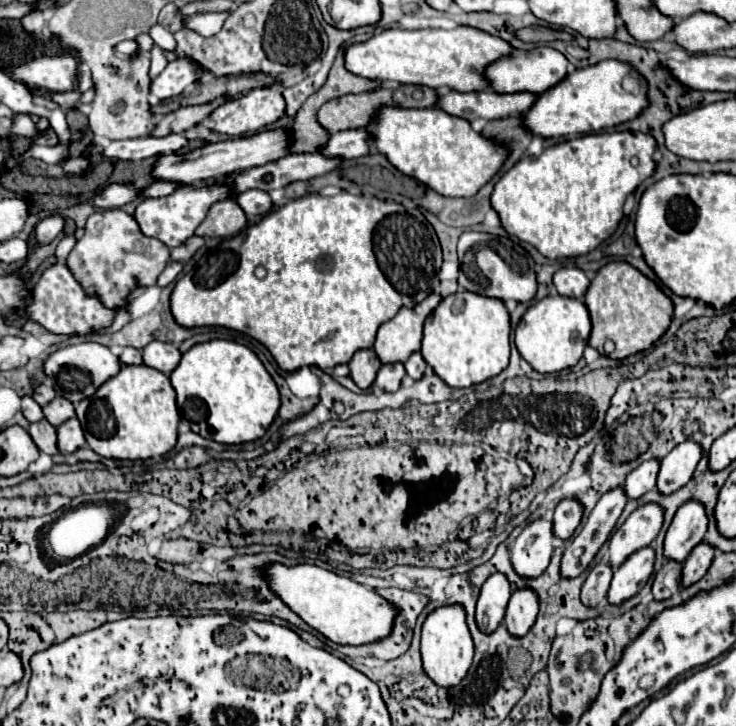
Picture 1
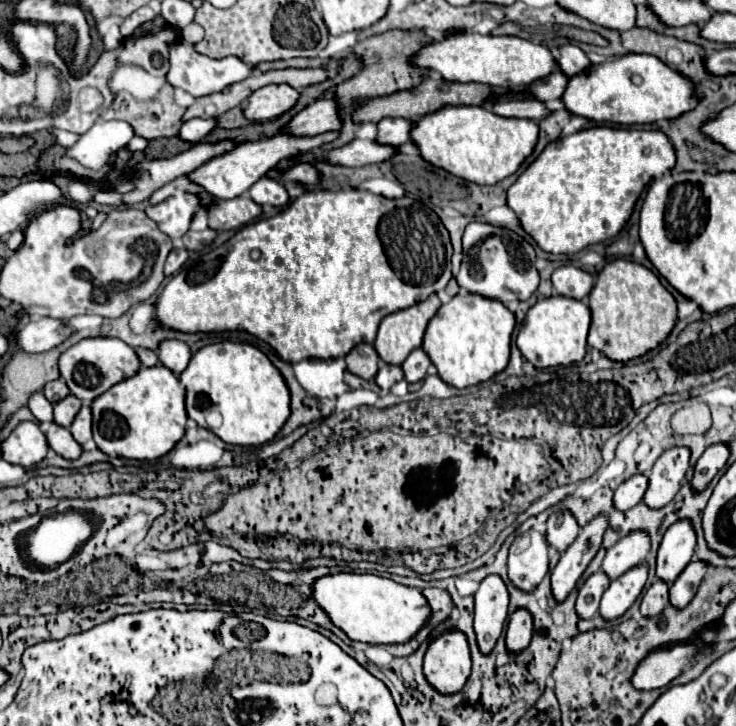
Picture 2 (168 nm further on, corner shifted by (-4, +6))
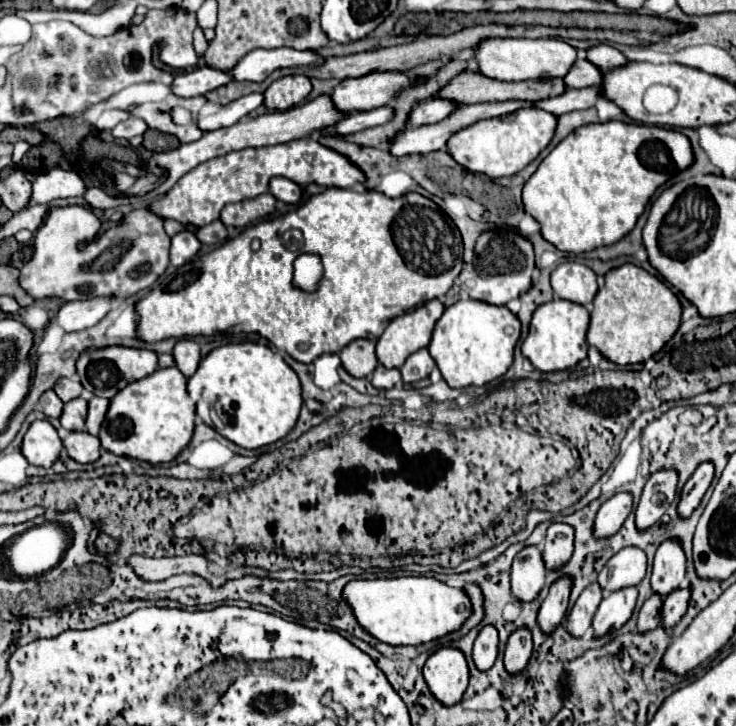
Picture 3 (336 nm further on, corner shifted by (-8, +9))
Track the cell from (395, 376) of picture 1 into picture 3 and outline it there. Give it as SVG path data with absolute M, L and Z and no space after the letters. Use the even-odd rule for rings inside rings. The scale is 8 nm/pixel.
M377 365L373 379L371 379L373 387L377 387L377 389L391 389L399 381L401 381L401 371L399 369L387 369L383 365Z

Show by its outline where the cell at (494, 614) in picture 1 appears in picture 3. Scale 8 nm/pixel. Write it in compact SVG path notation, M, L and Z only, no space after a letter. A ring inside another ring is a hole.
M485 625L473 645L473 661L477 665L477 669L485 671L489 667L493 667L495 659L497 659L497 647L499 647L499 635L497 629L493 625Z

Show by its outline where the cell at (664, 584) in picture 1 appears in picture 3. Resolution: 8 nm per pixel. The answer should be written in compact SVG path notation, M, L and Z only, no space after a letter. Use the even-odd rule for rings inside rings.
M651 593L651 597L643 603L639 611L639 631L651 631L659 625L659 613L661 613L663 597L659 593Z

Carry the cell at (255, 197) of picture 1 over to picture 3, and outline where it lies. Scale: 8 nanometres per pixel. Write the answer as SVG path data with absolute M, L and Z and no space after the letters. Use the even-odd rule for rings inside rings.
M273 177L269 181L269 193L283 203L299 203L299 199L303 195L301 187L285 177Z

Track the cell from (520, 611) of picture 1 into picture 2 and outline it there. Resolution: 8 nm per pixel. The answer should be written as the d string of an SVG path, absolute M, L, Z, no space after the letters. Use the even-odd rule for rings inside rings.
M525 610L513 612L507 624L507 634L505 634L507 650L511 654L523 652L531 642L531 634L533 634L533 618L529 616L529 612Z

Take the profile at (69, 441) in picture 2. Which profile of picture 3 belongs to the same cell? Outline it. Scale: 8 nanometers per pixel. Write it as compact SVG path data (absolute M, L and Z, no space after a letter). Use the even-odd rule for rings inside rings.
M71 431L63 439L63 445L65 445L69 457L75 459L77 463L93 463L99 459L101 443L97 437L89 435L85 431Z

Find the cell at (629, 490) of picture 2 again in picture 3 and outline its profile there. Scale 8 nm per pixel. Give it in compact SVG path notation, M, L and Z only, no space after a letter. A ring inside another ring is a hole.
M617 493L611 499L607 499L595 519L595 535L597 537L609 537L617 533L617 529L623 525L627 515L633 509L633 495L631 493Z

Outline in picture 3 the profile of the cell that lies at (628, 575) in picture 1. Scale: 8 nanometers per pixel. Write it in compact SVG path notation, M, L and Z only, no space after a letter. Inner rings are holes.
M637 587L619 589L617 593L605 593L593 619L595 637L623 627L629 621L635 603L637 603Z

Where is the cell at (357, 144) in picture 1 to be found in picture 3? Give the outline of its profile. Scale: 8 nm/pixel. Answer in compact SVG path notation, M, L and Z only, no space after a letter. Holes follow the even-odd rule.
M427 99L427 101L417 103L411 109L411 113L407 117L407 123L409 125L437 123L437 121L445 119L447 115L451 115L455 109L457 109L457 105L451 103L451 101L445 101L445 99Z

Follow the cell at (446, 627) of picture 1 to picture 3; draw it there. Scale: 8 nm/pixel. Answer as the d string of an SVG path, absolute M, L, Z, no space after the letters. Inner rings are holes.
M455 647L437 649L423 667L425 681L443 705L455 705L461 701L469 685L469 667L465 655Z

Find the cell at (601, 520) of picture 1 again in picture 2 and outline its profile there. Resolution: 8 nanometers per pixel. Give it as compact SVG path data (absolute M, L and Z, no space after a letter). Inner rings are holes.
M605 516L593 518L587 526L581 528L581 534L575 538L575 542L561 554L559 564L551 572L551 592L555 602L563 602L575 588L587 564L597 554L607 526L609 524Z

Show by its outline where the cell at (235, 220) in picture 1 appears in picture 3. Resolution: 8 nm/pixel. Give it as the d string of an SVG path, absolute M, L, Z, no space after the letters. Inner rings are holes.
M263 193L255 199L245 199L239 203L229 203L221 211L221 221L225 227L245 227L275 209L275 197L271 193Z

